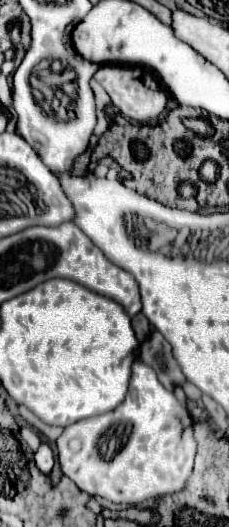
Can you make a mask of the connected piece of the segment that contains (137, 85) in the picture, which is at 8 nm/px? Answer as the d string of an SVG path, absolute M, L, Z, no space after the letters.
M106 64L100 66L100 70L94 74L94 78L104 86L104 90L110 94L112 104L120 110L124 118L136 120L140 124L148 124L148 120L158 120L160 114L166 110L168 96L158 84L158 80L152 76L152 72L144 72L140 68L132 66L118 66L118 64Z

